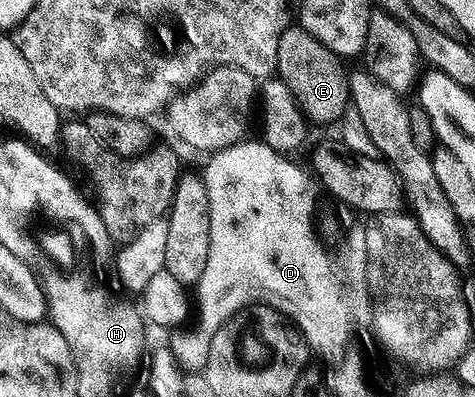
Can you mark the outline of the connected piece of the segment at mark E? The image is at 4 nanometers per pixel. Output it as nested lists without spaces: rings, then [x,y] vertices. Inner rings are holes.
[[[287,26],[280,34],[280,47],[276,50],[277,79],[283,80],[298,99],[302,111],[311,121],[320,120],[324,124],[341,121],[350,103],[350,78],[343,57],[338,56],[324,42],[316,42],[308,30],[301,26]]]

